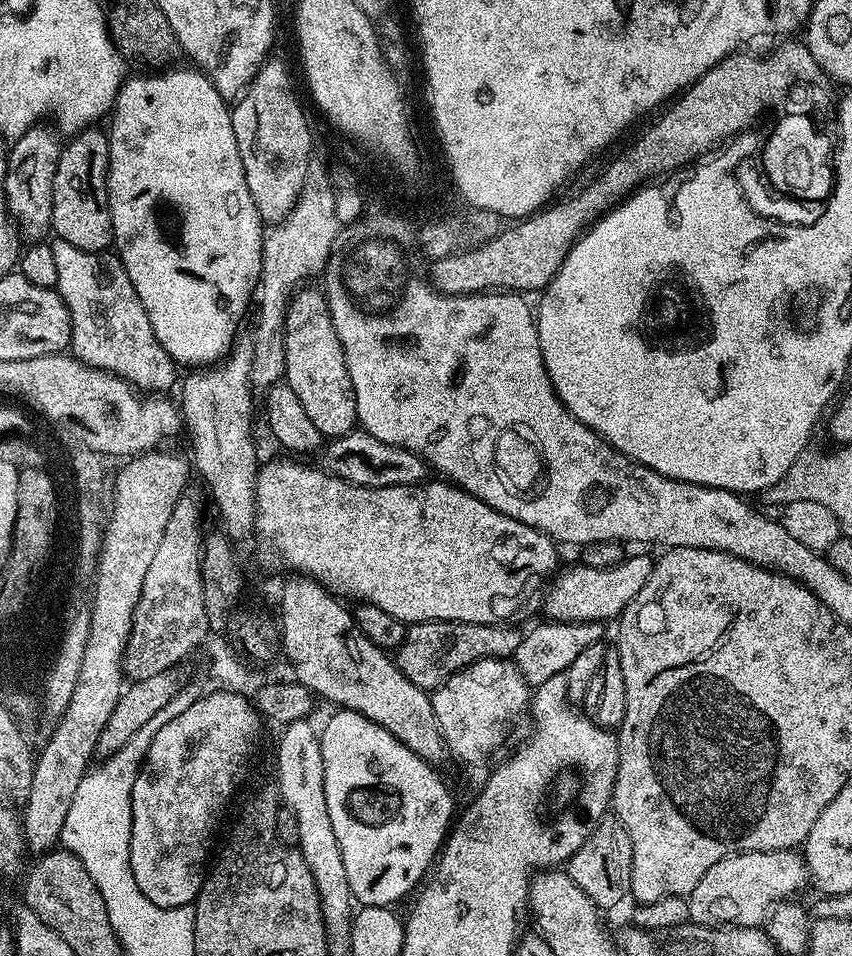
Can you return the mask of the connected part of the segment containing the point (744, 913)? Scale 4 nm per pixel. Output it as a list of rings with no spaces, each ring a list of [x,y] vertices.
[[[783,848],[782,850],[763,851],[763,852],[736,852],[733,856],[722,858],[722,862],[714,862],[714,866],[710,866],[710,870],[706,870],[706,874],[702,874],[702,878],[698,882],[698,886],[694,886],[694,890],[686,897],[689,906],[689,921],[693,924],[707,924],[709,926],[735,926],[738,928],[759,928],[765,922],[764,919],[769,919],[770,913],[775,905],[787,901],[795,892],[800,892],[804,887],[809,887],[810,877],[808,875],[808,867],[804,861],[803,855],[799,851],[791,848]]]

